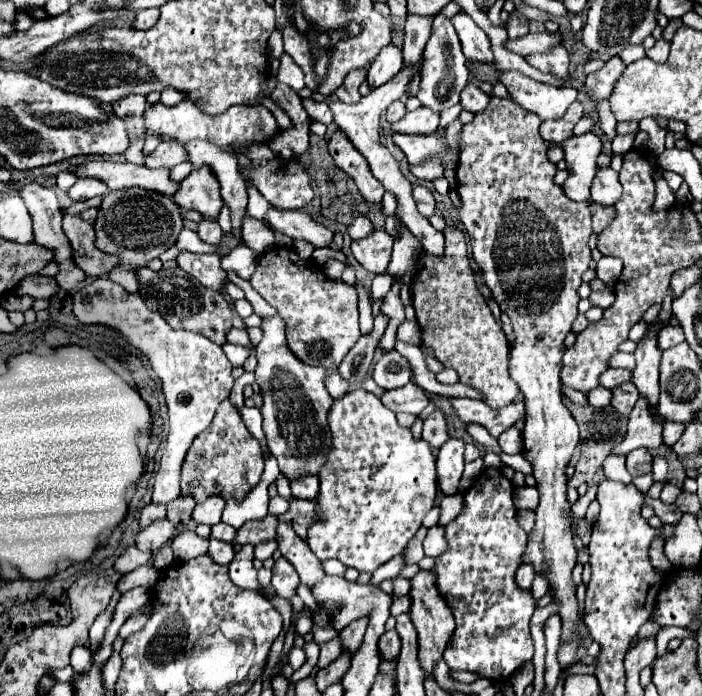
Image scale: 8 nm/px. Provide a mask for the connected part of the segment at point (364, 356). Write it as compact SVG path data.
M379 314L375 318L375 324L373 324L371 332L361 336L359 342L355 344L355 348L343 358L343 364L339 366L339 372L345 380L349 380L349 384L355 386L355 384L363 382L363 378L365 378L369 366L371 366L377 342L385 332L385 326L387 326L387 318L383 314Z

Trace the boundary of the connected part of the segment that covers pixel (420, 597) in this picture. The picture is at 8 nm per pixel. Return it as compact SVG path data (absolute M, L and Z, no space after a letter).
M419 570L413 578L411 578L411 622L417 628L419 634L419 662L425 670L425 674L433 672L433 666L443 658L443 648L447 648L451 636L453 636L453 628L455 628L455 620L451 616L451 608L447 608L445 600L439 596L437 586L435 586L435 576L433 572L425 572Z

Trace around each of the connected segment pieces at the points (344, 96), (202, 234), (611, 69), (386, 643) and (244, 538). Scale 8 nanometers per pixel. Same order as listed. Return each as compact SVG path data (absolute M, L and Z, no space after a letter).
M361 70L349 72L347 78L345 78L345 82L343 82L343 86L335 92L335 96L337 96L341 102L349 102L349 104L355 102L355 104L357 104L357 100L361 98L359 86L361 86L361 82L365 82L365 78L367 78L367 70L365 70L365 72L361 72Z
M203 220L198 223L198 236L207 244L216 245L221 242L222 230L217 221Z
M613 56L605 68L601 68L599 72L593 72L587 76L585 84L587 84L587 90L593 98L609 98L611 96L611 90L613 90L613 84L615 80L621 76L621 72L625 70L623 62L619 60L619 56Z
M389 630L379 638L379 652L385 660L393 660L399 654L399 648L401 648L401 640L395 630Z
M267 514L261 520L249 520L241 526L241 530L237 530L237 536L231 544L233 546L237 546L237 544L241 544L241 546L243 544L253 544L255 546L259 540L271 540L271 538L275 538L277 522L279 520L273 514Z

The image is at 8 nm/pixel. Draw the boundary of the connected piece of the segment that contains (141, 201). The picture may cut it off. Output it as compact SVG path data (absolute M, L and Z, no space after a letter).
M125 188L107 192L101 198L99 214L93 222L93 228L95 228L95 246L107 254L117 254L121 260L121 266L115 268L109 274L109 278L133 294L139 290L135 270L147 266L149 260L159 258L159 254L163 254L177 242L177 236L183 228L183 218L181 208L171 198L153 190Z

